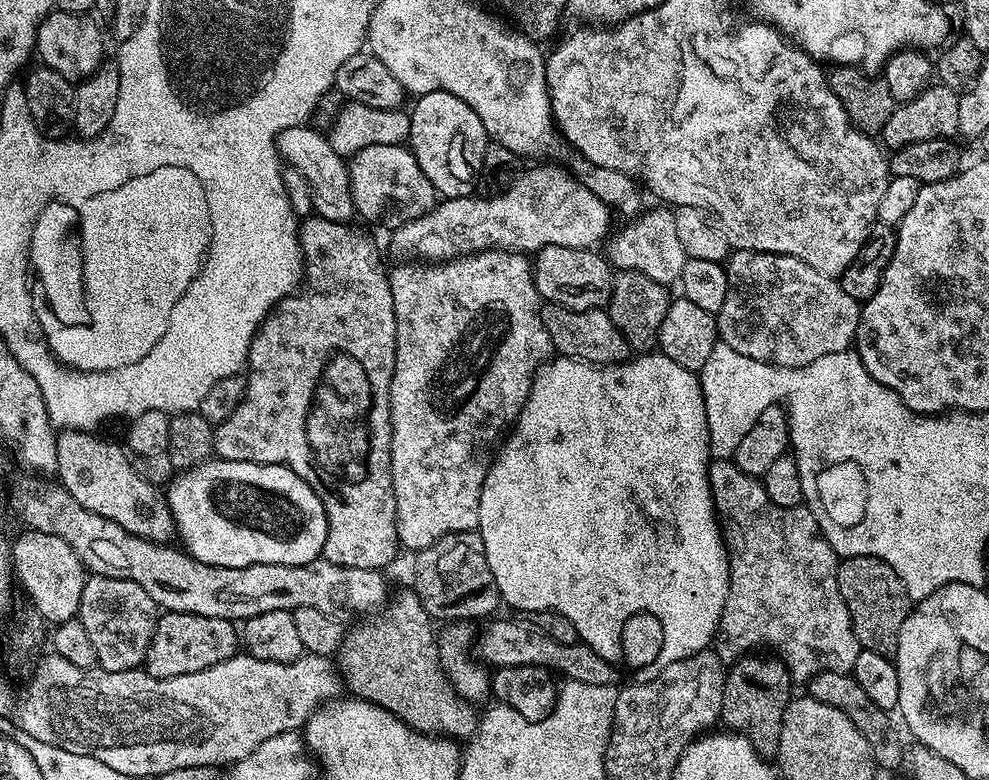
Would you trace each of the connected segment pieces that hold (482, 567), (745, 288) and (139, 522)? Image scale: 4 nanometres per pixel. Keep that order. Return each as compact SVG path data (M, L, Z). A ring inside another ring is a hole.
M479 531L455 532L438 538L429 548L419 549L416 556L416 585L414 591L420 597L422 606L433 621L440 620L480 620L483 616L492 618L497 615L496 607L501 607L500 591L490 574L490 562L486 562L486 546Z
M733 251L726 261L728 289L722 310L715 313L718 340L748 358L758 359L777 368L801 368L822 354L838 354L853 347L860 321L861 301L842 290L839 279L827 276L814 266L806 266L793 256L773 252Z
M64 430L61 431L59 435L57 435L55 471L57 473L60 472L60 476L58 476L59 483L63 484L68 493L72 495L74 502L78 502L82 506L86 506L86 510L90 510L94 514L98 514L99 516L106 518L110 522L114 522L118 526L122 526L122 530L126 530L132 536L137 536L138 538L142 538L143 540L153 540L155 544L168 544L169 541L171 541L171 539L176 536L176 523L174 522L174 518L172 517L172 511L168 509L167 499L165 499L165 497L161 495L161 493L160 496L158 493L156 493L159 492L157 485L146 482L146 478L142 478L138 474L135 463L133 463L133 461L130 459L129 453L125 451L123 447L121 447L120 449L118 445L111 444L110 441L103 440L102 437L96 435L100 434L93 434L88 430Z

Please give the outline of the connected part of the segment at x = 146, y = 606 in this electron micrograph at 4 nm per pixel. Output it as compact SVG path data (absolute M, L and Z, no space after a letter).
M89 575L84 581L78 619L94 645L96 663L108 672L140 668L154 638L158 605L142 586L122 578Z

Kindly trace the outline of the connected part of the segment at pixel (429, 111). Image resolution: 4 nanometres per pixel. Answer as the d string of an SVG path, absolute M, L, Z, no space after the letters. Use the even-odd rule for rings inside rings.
M431 92L415 97L416 105L410 108L410 134L407 143L414 158L430 178L441 197L471 196L477 191L476 179L485 171L483 155L489 144L488 131L482 126L482 118L449 92Z

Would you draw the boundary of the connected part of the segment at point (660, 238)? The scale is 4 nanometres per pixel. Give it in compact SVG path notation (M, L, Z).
M668 206L659 207L652 208L649 212L648 209L641 211L639 216L629 219L625 223L628 225L616 237L613 235L607 241L606 259L613 269L640 271L656 283L672 286L680 279L686 257L674 227L673 209Z

